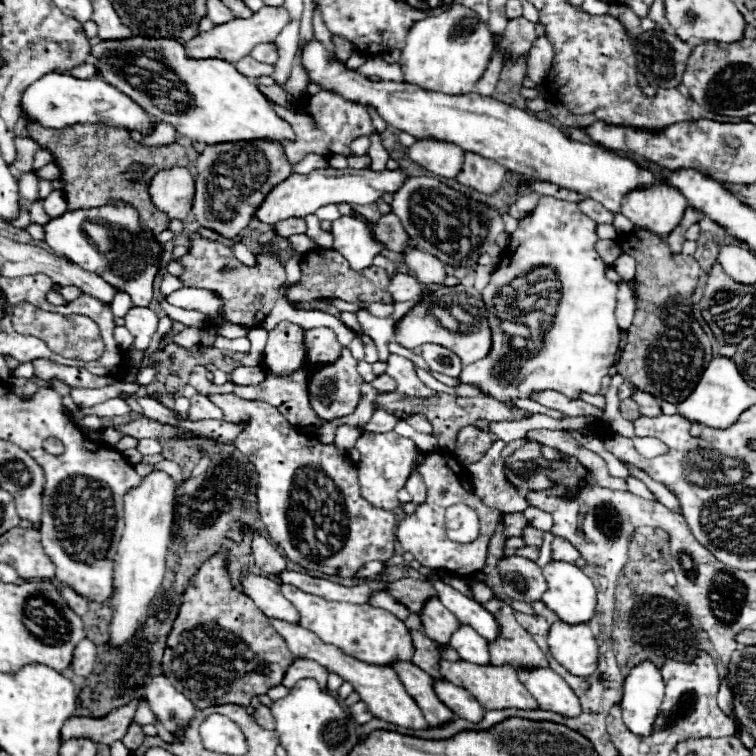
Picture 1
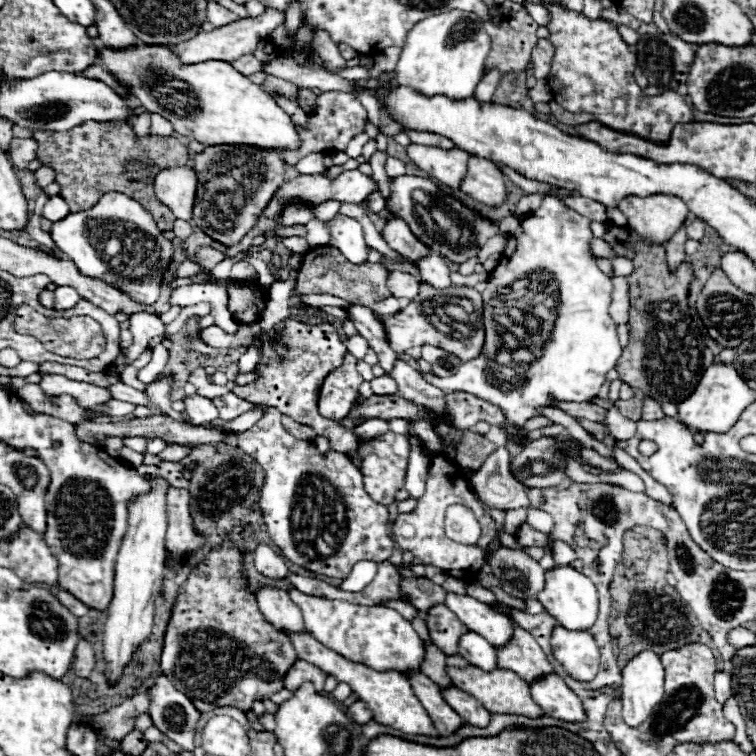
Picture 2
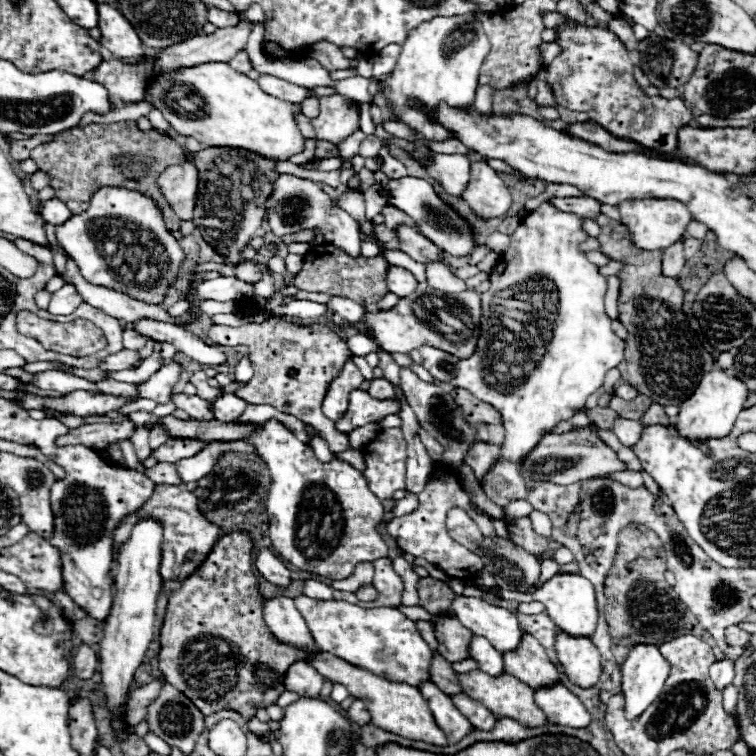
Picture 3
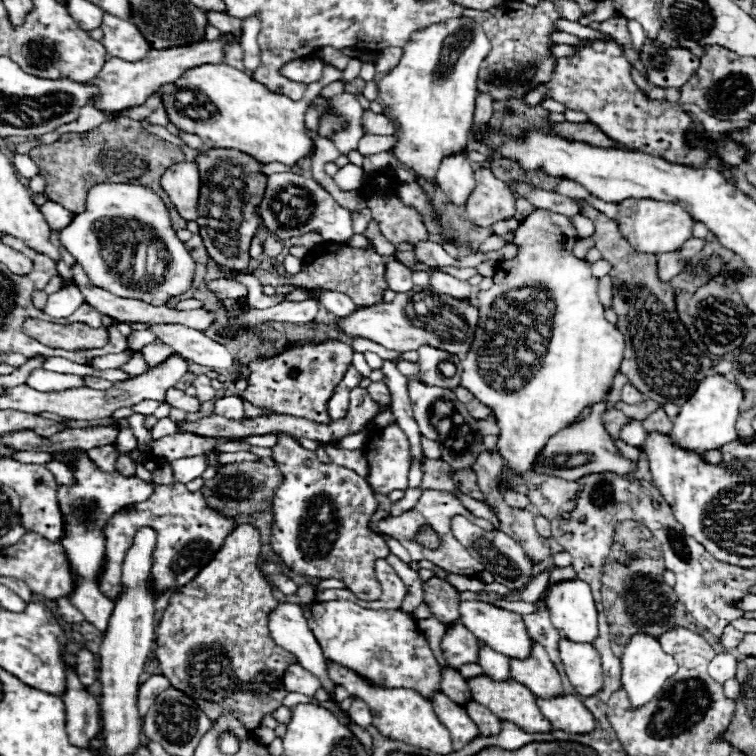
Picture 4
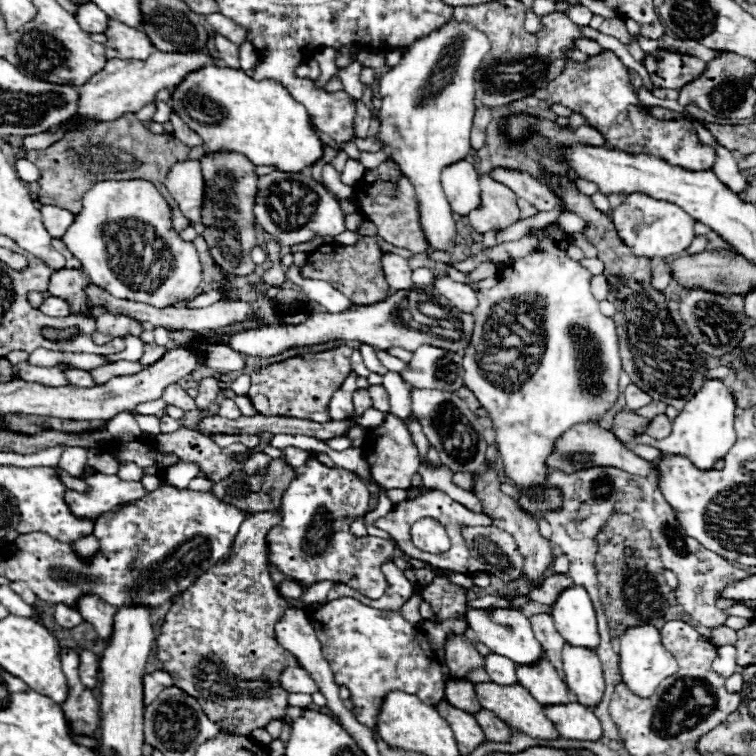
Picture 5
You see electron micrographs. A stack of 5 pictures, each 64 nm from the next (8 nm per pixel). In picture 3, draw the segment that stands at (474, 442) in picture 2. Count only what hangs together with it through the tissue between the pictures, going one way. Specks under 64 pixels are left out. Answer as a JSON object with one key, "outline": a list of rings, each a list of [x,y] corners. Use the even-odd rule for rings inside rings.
{"outline":[[[478,442],[470,448],[468,456],[466,456],[466,464],[472,468],[472,472],[476,474],[476,478],[484,478],[492,464],[500,458],[500,446],[496,444],[484,444],[484,442]]]}

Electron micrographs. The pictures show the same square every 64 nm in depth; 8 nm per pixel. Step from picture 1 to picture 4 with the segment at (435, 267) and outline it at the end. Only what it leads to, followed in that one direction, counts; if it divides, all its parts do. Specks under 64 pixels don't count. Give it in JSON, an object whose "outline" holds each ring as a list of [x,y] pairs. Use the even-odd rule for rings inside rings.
{"outline":[[[434,272],[432,278],[430,278],[430,286],[436,290],[436,292],[442,292],[442,294],[448,294],[448,296],[454,296],[454,298],[460,298],[460,300],[468,300],[472,298],[472,290],[470,290],[470,284],[468,282],[462,282],[446,272]]]}

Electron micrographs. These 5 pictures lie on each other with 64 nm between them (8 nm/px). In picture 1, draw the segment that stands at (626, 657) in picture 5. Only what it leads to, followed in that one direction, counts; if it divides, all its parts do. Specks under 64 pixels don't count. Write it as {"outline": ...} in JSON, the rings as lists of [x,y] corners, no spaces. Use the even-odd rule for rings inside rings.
{"outline":[[[648,660],[636,664],[624,678],[624,694],[620,702],[628,730],[638,736],[650,736],[662,700],[664,680],[660,668]]]}

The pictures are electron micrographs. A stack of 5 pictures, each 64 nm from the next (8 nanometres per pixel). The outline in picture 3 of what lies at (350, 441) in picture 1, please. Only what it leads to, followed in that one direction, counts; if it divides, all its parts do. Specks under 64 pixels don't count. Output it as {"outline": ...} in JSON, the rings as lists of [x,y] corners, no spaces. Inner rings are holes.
{"outline":[[[268,320],[264,324],[244,324],[238,328],[232,326],[212,326],[210,328],[210,340],[214,344],[220,346],[232,346],[232,344],[248,344],[250,352],[252,352],[252,368],[254,368],[254,376],[236,390],[236,396],[240,396],[242,400],[246,400],[248,404],[270,404],[276,410],[296,416],[302,422],[308,424],[326,424],[326,442],[330,446],[332,452],[344,452],[348,450],[348,436],[338,432],[334,428],[334,422],[330,418],[324,416],[322,412],[322,400],[326,396],[326,388],[330,386],[330,380],[334,380],[334,376],[338,376],[338,372],[344,368],[346,360],[352,356],[352,352],[348,350],[346,342],[332,332],[332,328],[326,326],[294,326],[294,324],[286,324],[282,320]]]}

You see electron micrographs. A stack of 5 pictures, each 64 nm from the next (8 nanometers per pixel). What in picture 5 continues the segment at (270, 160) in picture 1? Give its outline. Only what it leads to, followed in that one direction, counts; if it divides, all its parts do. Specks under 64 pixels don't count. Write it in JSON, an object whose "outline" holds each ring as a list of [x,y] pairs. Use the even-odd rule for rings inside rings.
{"outline":[[[236,152],[226,154],[208,154],[200,160],[204,182],[206,182],[206,196],[204,196],[204,210],[202,222],[206,230],[202,232],[204,240],[208,242],[212,258],[230,274],[234,276],[250,276],[254,274],[254,262],[250,258],[252,248],[256,246],[254,234],[254,200],[256,200],[256,180],[254,164]]]}

